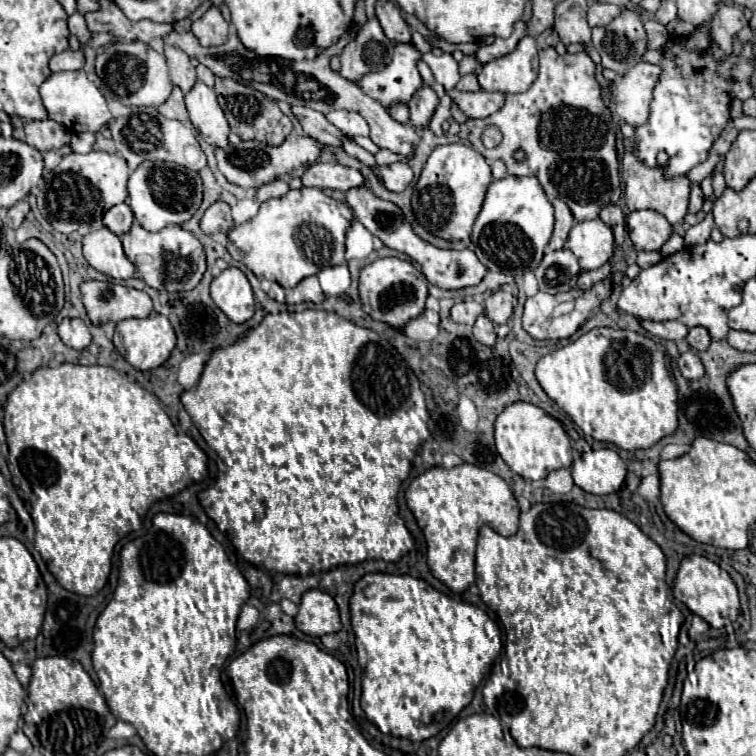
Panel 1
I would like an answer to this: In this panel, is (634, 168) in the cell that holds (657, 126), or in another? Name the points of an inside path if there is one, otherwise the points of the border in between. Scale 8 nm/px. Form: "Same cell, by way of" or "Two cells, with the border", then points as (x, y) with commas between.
Two cells, with the border (635, 151), (646, 165), (652, 167), (656, 166), (657, 154), (660, 152), (666, 153), (670, 158), (664, 171), (666, 177), (678, 177), (688, 174)

